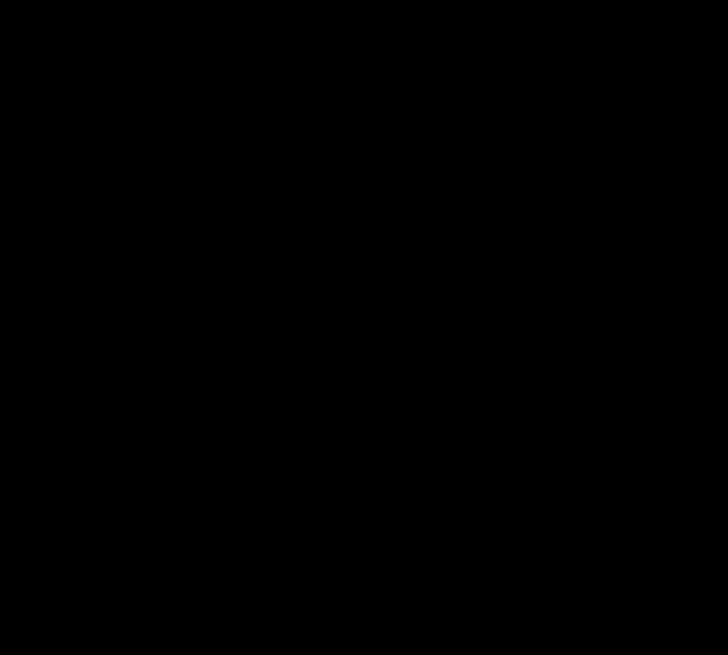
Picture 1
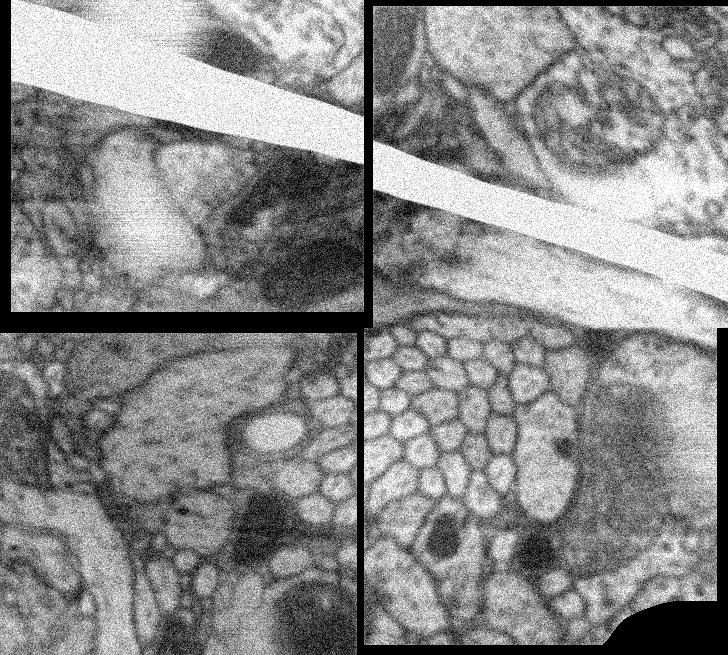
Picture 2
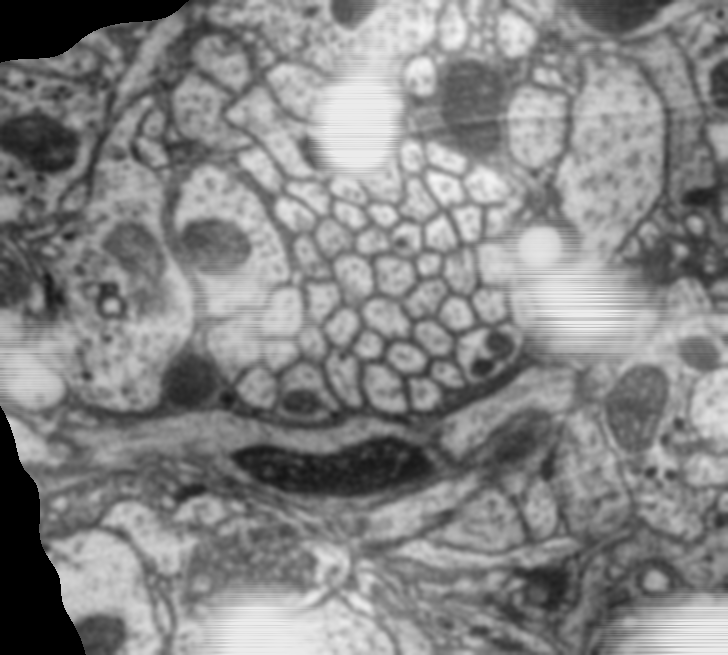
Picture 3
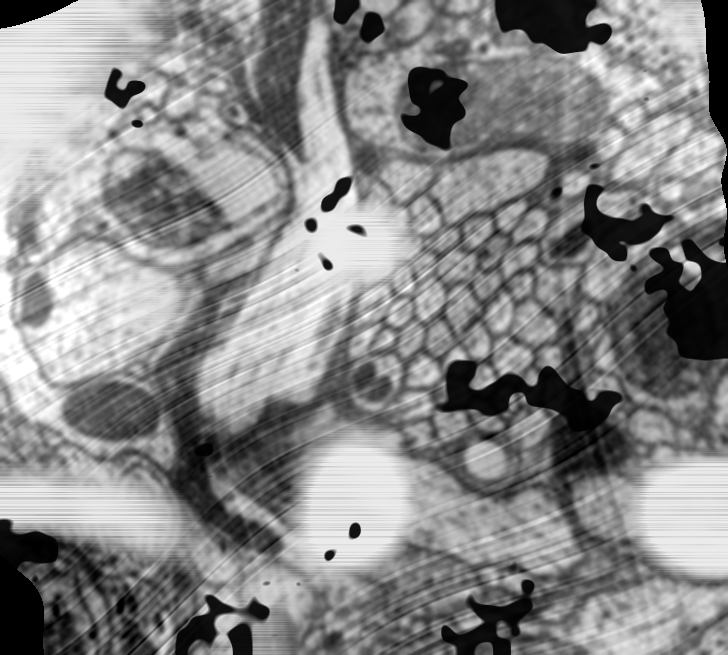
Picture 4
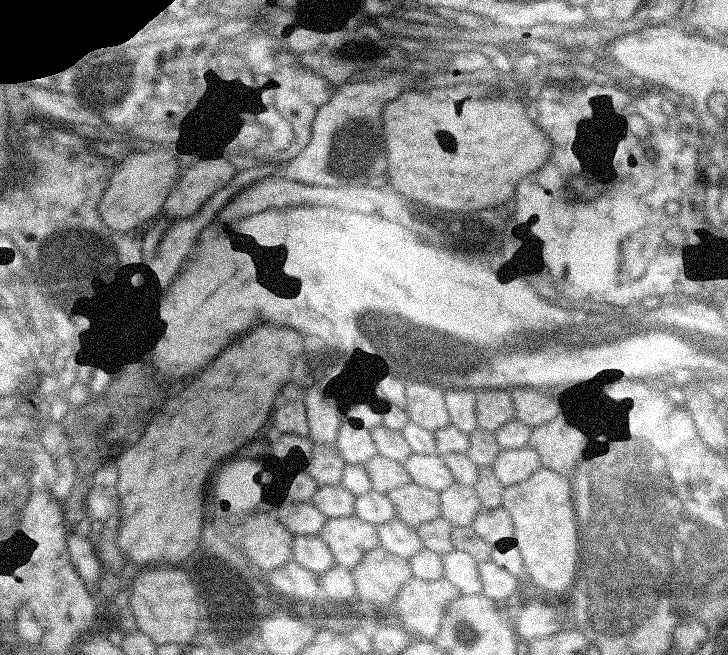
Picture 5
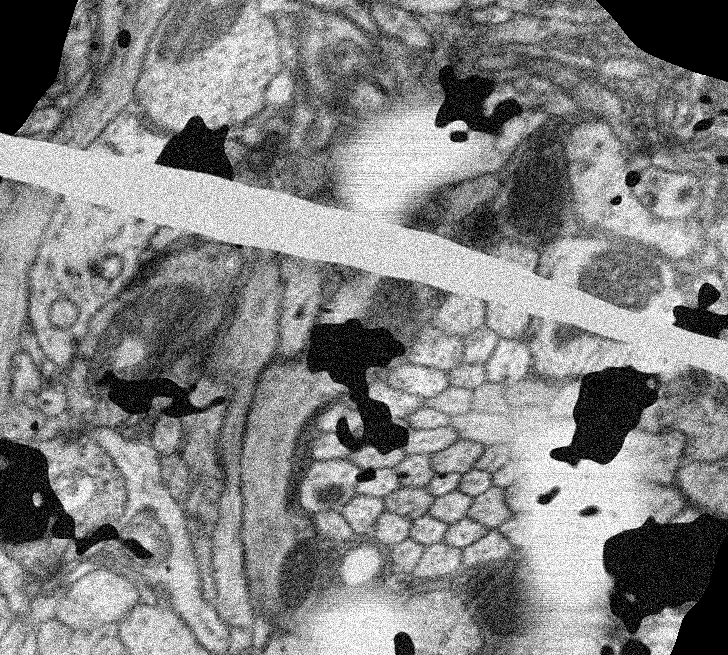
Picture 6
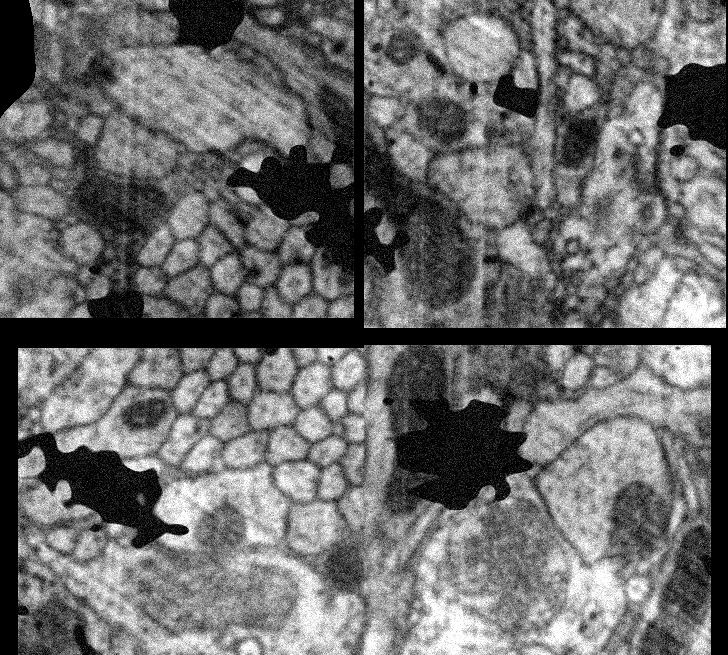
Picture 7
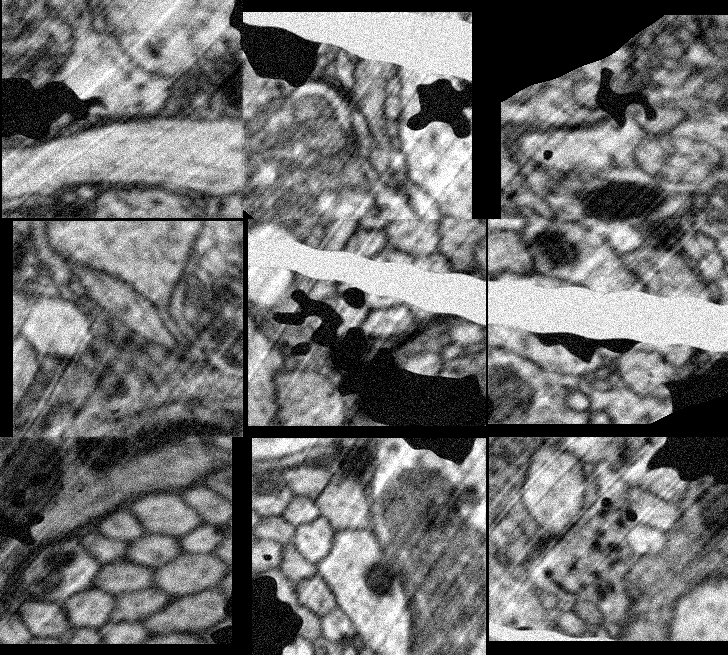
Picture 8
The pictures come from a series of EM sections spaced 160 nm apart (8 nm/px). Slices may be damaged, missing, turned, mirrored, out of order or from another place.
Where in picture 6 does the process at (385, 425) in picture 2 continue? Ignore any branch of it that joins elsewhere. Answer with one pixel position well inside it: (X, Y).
(451, 506)

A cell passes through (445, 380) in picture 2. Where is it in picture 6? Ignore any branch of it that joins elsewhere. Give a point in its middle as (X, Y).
(429, 441)

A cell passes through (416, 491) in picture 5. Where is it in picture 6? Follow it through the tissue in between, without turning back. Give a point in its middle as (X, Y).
(458, 458)

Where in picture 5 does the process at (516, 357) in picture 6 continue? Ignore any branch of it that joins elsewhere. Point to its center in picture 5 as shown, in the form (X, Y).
(513, 466)

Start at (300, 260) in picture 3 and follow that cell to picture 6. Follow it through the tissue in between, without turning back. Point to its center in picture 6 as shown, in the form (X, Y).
(525, 391)

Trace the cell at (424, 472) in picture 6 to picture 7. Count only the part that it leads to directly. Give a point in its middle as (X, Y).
(276, 313)

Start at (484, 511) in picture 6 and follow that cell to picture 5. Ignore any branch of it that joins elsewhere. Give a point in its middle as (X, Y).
(350, 537)

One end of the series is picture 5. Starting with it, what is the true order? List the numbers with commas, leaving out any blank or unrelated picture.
5, 4, 2, 8, 7, 3, 6

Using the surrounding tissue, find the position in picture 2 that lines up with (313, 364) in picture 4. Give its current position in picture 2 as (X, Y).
(401, 298)

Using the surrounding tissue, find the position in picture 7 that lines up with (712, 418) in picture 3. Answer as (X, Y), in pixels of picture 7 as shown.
(467, 50)

